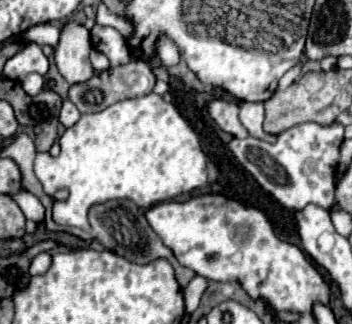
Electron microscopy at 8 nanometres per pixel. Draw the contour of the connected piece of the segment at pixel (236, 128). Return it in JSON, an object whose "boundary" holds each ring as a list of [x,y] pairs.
{"boundary":[[[212,100],[208,104],[208,112],[212,116],[212,120],[228,134],[236,136],[236,138],[246,138],[248,130],[242,126],[242,122],[238,120],[238,110],[240,110],[240,102],[228,102],[228,100]]]}

